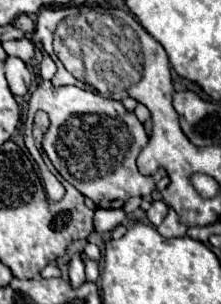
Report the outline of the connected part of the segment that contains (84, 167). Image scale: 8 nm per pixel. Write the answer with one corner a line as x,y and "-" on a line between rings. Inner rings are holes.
41,81
33,91
28,102
28,115
24,122
24,143
31,157
38,165
39,174
48,198
53,201
65,195
59,179
47,169
39,149
35,147
32,136
34,114
43,110
49,115
49,129
43,135
43,151
51,159
53,167
59,175
69,181
75,189
79,189
85,197
93,199
97,207
119,209
127,199
135,195
151,195
157,181
165,177
165,171
157,171
153,177
145,177
137,171
137,157
141,149
147,145
149,137
143,129
143,123
135,117
133,111
127,111
121,101
105,99
95,91
61,85
55,87
51,81

